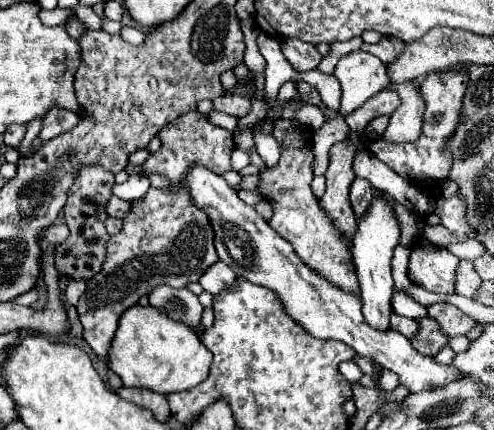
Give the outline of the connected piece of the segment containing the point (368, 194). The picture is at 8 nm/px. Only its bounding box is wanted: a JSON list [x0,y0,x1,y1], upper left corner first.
[349,177,373,217]

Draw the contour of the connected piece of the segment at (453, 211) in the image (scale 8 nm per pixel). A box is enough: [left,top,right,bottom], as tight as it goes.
[435,193,471,235]

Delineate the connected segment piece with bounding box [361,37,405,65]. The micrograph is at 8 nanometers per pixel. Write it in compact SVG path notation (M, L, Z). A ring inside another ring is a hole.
M383 37L383 39L381 39L379 43L375 43L375 45L367 45L367 43L361 45L361 49L363 49L365 53L373 53L373 55L379 57L385 65L387 65L389 61L395 61L395 59L403 53L403 47L405 47L405 43L399 41L399 39L395 39L395 37Z

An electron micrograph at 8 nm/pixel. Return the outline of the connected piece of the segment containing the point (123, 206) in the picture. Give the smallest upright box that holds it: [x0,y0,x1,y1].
[105,197,129,217]

